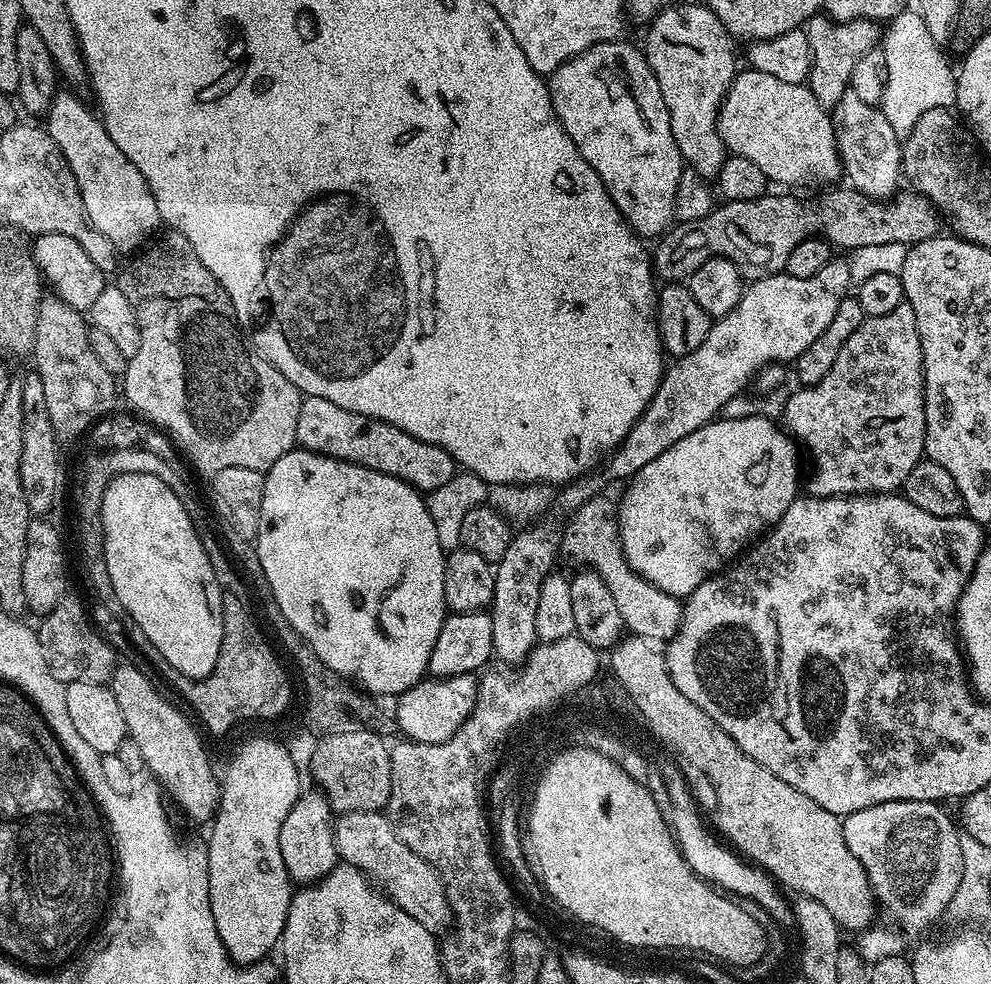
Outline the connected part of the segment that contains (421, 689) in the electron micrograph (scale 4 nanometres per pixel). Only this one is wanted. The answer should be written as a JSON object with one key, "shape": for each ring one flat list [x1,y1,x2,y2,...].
{"shape":[[471,672,446,676,443,678,425,678,410,690,395,697,395,727,404,731,403,735,415,744,437,744,446,742,474,710,478,692,477,677]]}

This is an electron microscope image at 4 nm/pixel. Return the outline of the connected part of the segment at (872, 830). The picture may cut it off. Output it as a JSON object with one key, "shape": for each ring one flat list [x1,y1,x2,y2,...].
{"shape":[[930,800,882,802,842,820,846,846,850,854,862,862,877,905,883,915,885,912,908,936,922,935,940,915,945,915,954,898,954,890,958,890,958,882,962,882,962,836,954,820,952,825,951,818,940,808,943,807,939,803]]}

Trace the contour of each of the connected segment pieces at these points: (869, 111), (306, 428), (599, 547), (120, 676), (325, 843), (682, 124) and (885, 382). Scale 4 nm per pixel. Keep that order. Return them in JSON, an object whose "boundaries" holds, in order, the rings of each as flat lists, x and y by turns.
{"boundaries":[[[849,90,830,109,830,115,847,183,872,200,885,201,895,196,902,184,902,140,896,136,882,108,862,102,858,94]],[[321,396,301,399,296,442,303,451,317,452,320,456,329,456,375,472,390,474,421,494,437,490,458,472,456,461,446,450,430,442,422,442,398,430,398,426,387,424,378,418,334,406,334,402]],[[601,494,590,498,569,515,572,517,562,524,559,551,570,559,577,560,585,569,600,575,602,582,610,588,610,594,614,594,618,614,622,614,624,627,631,635,641,636,649,642,667,642,680,629,681,601,658,590,658,586,646,582,646,578,642,578,628,565,620,545,618,508,606,497,607,495]],[[119,663,108,685,126,724,127,737,142,753,145,769,162,782,192,821,207,823,217,810,220,784,217,775,216,778,214,776,202,740,189,720,160,696,140,669,130,664]],[[305,789,296,800,282,826,280,826,280,854,287,874,293,883,307,886,319,883,319,880,337,867,339,856,333,840,334,813,327,797,317,789]],[[702,2,673,3,653,18,649,28,652,29,642,43,642,51,662,90,680,158,689,169,696,171,697,177,714,178,726,159,718,130,720,104,738,71,736,56,732,53,733,37]],[[902,303,894,306,890,314,881,316,869,316,846,338,846,346,838,354,834,366,822,378,822,382,797,387,797,392,784,404,783,427,789,436,796,441,801,449,808,448,808,456,812,459,812,464,816,469,812,473,807,473,806,488,814,496,882,496,895,493,903,489,906,482,906,474,914,470,914,466,925,459,924,451,924,359,922,358,922,342,918,338,918,322,914,318,914,310,909,304]]]}

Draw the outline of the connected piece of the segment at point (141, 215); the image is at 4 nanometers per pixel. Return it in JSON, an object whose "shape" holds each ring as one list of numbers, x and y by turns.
{"shape":[[57,91,45,113,44,128,50,134,56,148,62,153,72,177,75,178,84,206,84,215,89,224,111,242,113,249,121,253,132,250,146,234,157,225,161,225,157,203,154,202,152,191,141,171,126,158,118,146,114,145,114,140,107,134,103,121,93,111,91,113,78,97,70,92]]}

